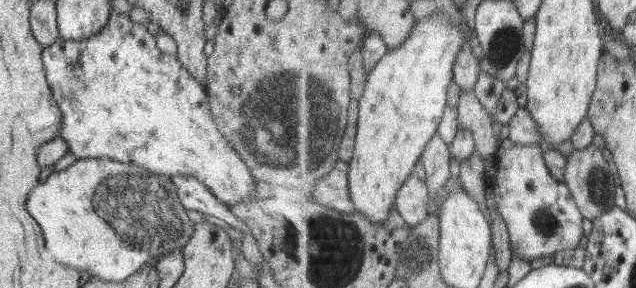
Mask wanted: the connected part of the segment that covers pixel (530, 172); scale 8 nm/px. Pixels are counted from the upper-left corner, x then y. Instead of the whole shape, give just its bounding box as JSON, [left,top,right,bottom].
[488,138,587,262]

